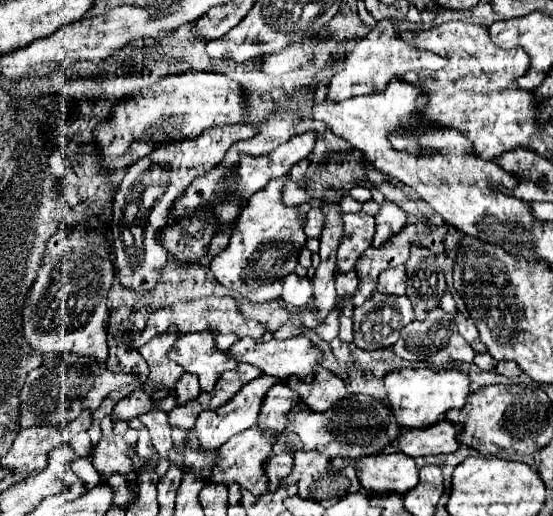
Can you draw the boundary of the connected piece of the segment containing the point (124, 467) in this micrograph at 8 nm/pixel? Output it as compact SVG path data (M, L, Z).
M129 429L125 435L121 437L113 437L113 439L105 439L101 437L95 451L93 451L93 467L101 473L103 479L107 479L111 473L121 473L123 477L127 477L127 481L131 481L133 471L131 471L131 457L127 455L129 447L133 447L137 443L137 435L139 431Z

